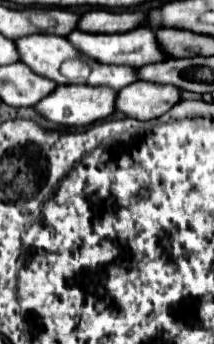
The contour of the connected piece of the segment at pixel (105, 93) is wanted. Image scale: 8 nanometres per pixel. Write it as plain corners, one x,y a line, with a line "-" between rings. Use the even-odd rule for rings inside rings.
58,86
34,108
60,126
88,126
114,112
116,90
106,86

